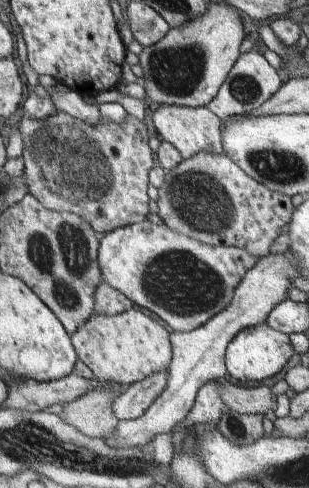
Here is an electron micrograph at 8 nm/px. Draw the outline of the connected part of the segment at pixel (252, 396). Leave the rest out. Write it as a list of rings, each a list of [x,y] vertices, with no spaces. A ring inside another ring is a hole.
[[[223,382],[221,395],[226,400],[227,409],[249,415],[263,415],[276,408],[275,396],[270,387],[265,385],[246,388]]]

